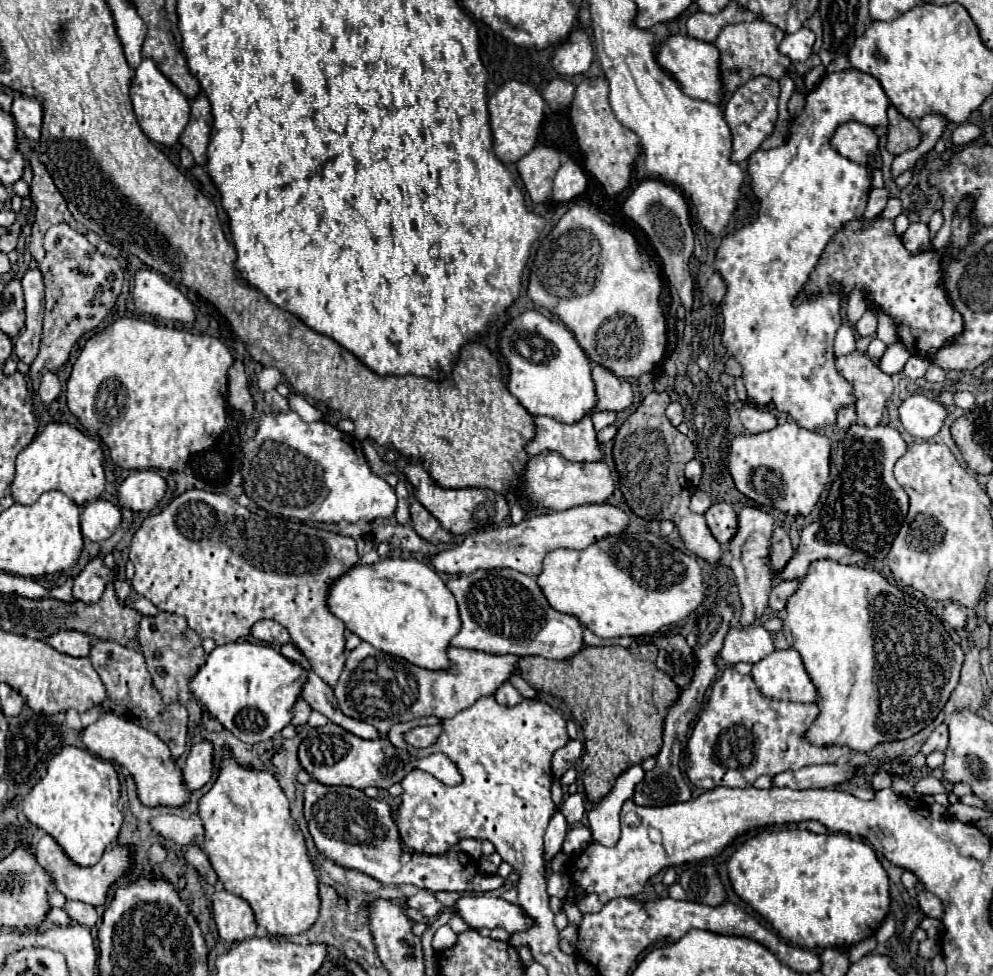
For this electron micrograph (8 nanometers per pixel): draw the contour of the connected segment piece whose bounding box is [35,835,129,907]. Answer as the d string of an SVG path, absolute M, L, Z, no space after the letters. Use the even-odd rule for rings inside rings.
M43 835L39 839L39 843L35 845L35 857L37 857L39 865L51 875L53 885L55 885L57 891L61 891L67 899L83 901L83 903L89 903L93 907L103 905L109 885L115 883L117 877L121 877L123 873L129 871L129 849L121 847L121 845L115 845L111 849L107 849L97 865L77 867L75 863L69 863L69 857L61 851L61 847L57 847L57 843L53 843L53 839L49 835Z

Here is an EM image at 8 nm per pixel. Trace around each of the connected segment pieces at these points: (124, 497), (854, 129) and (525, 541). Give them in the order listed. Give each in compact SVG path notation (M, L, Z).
M135 471L119 487L119 503L123 509L149 511L157 507L167 489L165 479L155 471Z
M855 121L843 123L831 135L831 147L843 157L867 165L873 161L873 155L877 151L877 135L867 125Z
M609 503L601 505L579 505L567 511L547 513L547 515L531 515L525 517L519 525L505 525L497 529L489 529L483 533L467 535L465 541L449 551L429 557L431 565L439 573L447 575L469 575L477 569L515 569L525 575L537 577L543 571L543 559L547 553L555 549L587 549L591 543L605 539L607 535L619 535L629 527L629 515Z

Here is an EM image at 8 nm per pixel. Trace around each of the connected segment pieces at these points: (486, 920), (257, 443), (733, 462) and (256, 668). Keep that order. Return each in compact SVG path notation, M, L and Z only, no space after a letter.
M463 895L455 903L455 911L471 929L501 927L507 933L513 933L529 927L529 919L525 919L521 907L499 897Z
M297 411L287 413L263 413L257 431L251 439L243 443L243 489L245 495L261 509L283 519L299 521L323 521L323 523L357 523L361 519L389 519L397 509L395 491L385 479L371 473L367 459L363 455L361 443L349 435L341 433L327 421L307 423Z
M781 423L757 435L737 435L731 443L729 473L735 487L761 505L789 515L809 515L829 481L831 439L825 433L801 429L797 423Z
M235 641L217 645L205 665L189 681L189 691L195 701L215 717L227 731L243 743L259 743L271 739L293 717L293 705L299 697L305 671L285 659L269 645L255 645L249 641Z

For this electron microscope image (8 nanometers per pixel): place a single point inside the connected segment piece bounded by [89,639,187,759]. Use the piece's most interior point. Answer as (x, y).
(132, 696)

